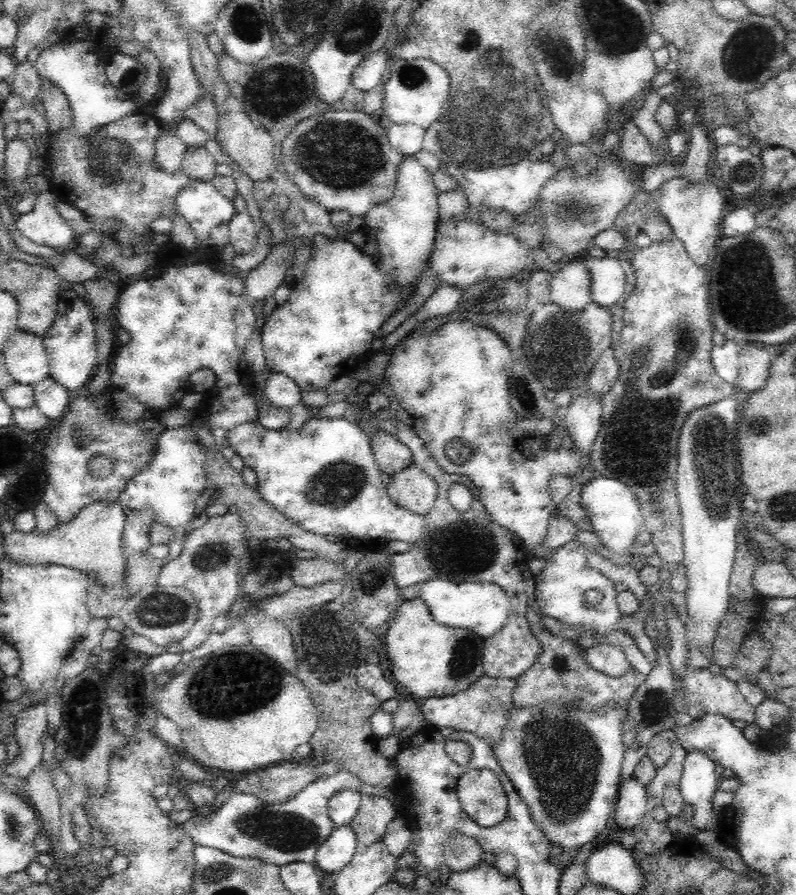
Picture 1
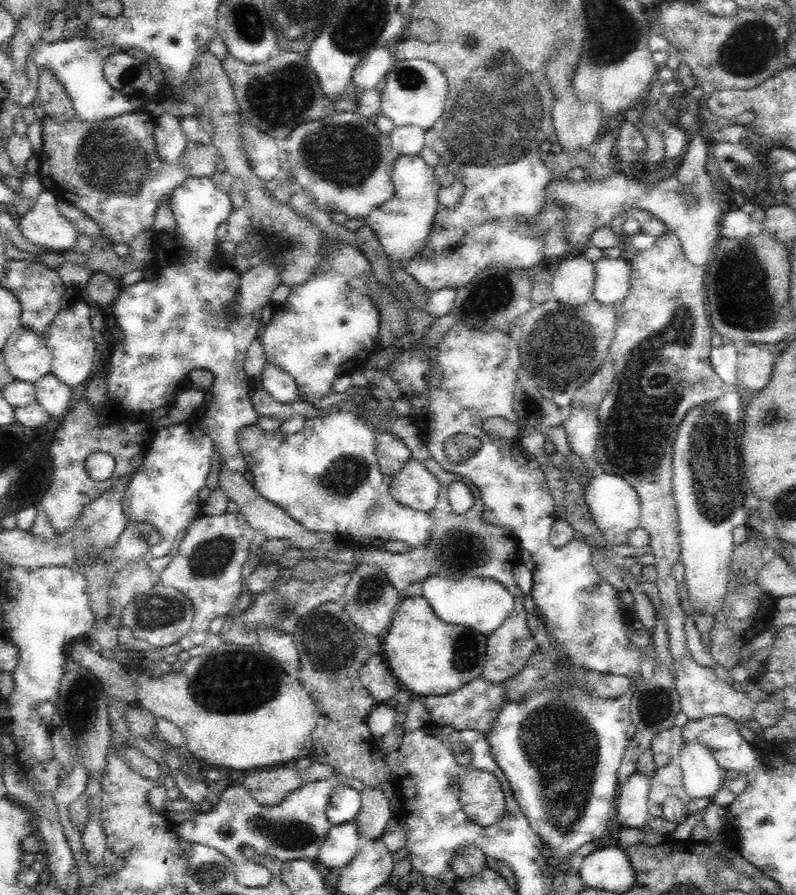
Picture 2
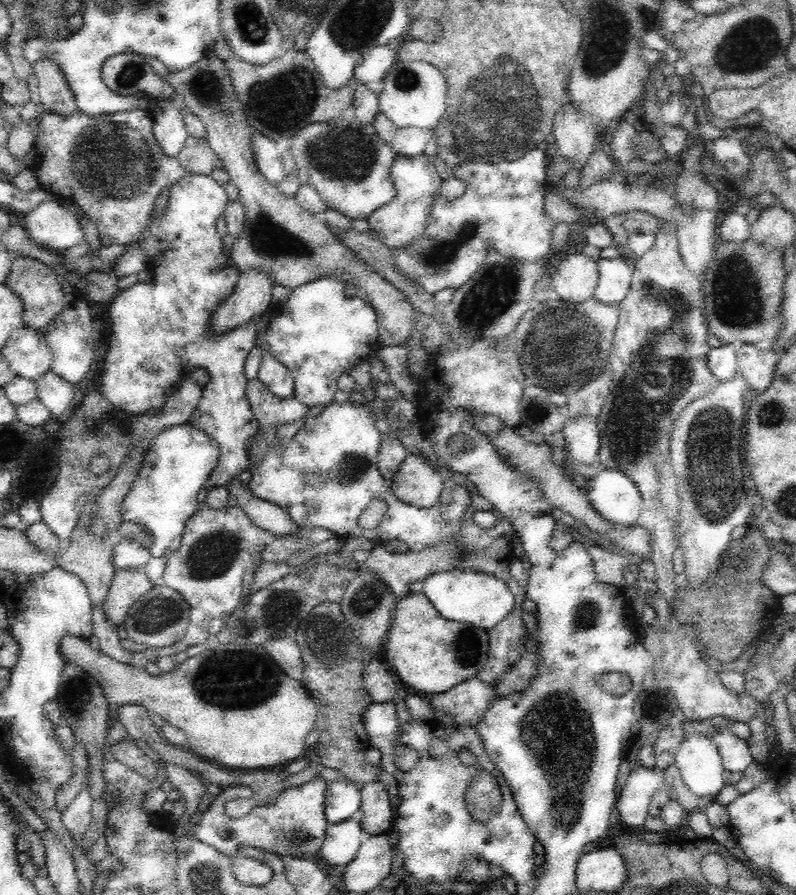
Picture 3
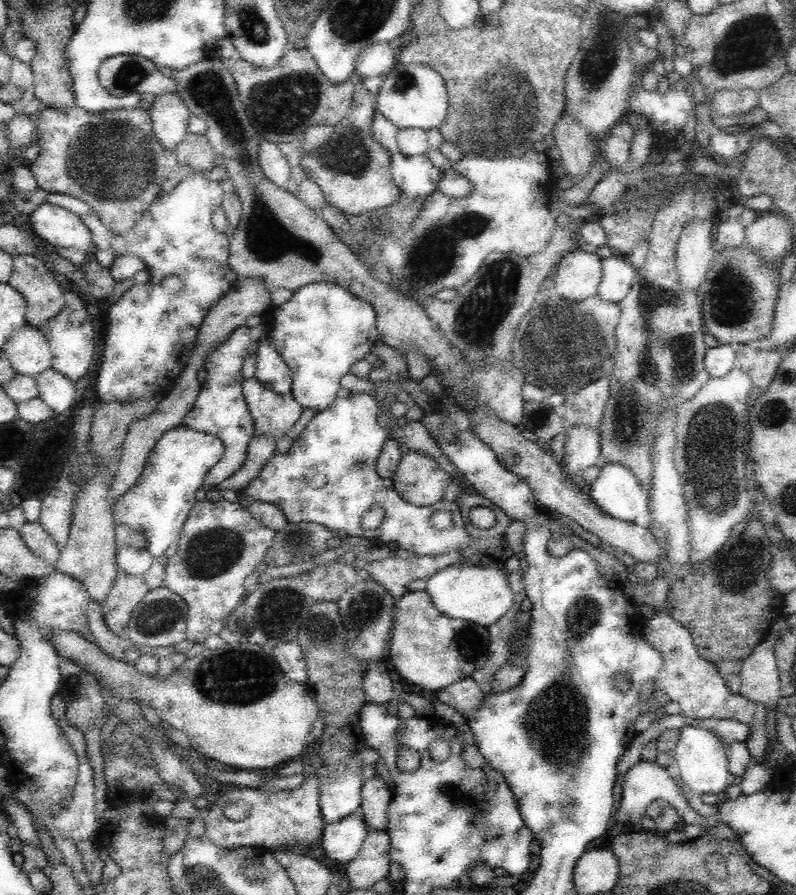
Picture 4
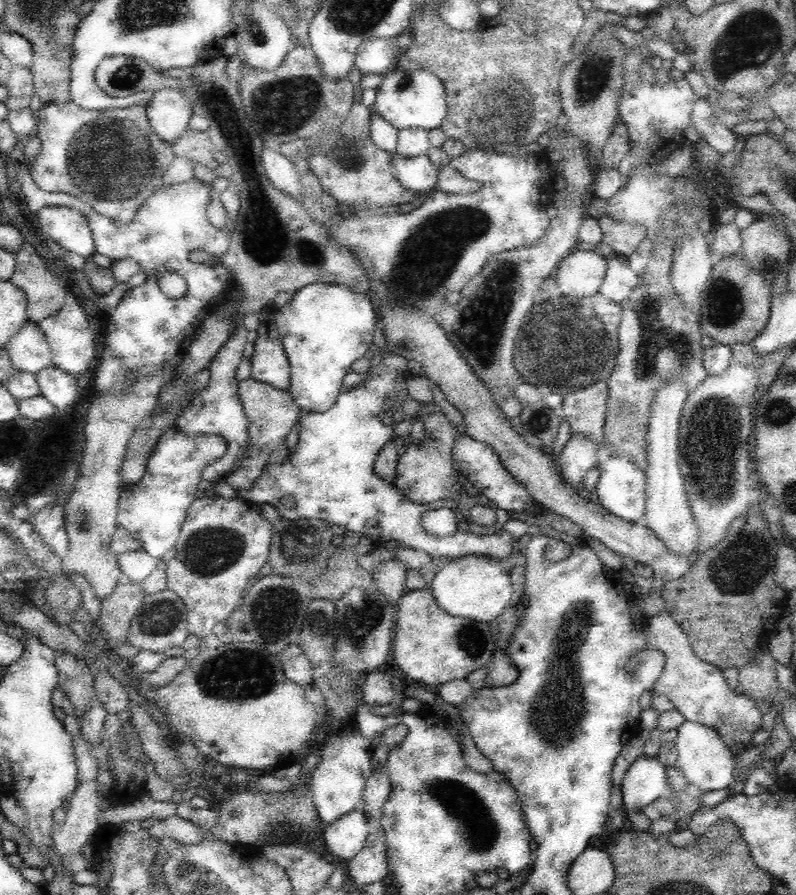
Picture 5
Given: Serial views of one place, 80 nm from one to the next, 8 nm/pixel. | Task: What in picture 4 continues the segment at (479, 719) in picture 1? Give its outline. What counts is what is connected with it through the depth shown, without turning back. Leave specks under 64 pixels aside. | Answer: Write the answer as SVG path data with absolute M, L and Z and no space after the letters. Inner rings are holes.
M463 678L449 684L446 688L436 691L434 701L439 700L444 704L452 706L467 718L467 716L483 701L485 692L472 678Z

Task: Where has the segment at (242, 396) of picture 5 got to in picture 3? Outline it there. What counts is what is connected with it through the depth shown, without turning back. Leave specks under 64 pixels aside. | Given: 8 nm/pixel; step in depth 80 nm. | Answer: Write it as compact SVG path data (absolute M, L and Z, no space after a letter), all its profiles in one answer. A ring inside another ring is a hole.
M257 378L247 382L246 396L260 426L271 424L278 428L282 424L295 420L304 420L309 406L302 404L295 397L280 399L272 394Z

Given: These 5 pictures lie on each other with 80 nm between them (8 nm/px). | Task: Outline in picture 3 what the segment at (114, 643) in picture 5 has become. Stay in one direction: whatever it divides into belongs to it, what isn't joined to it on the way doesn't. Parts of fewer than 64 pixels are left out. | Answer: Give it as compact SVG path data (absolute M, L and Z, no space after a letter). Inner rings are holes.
M144 567L117 569L106 600L101 606L108 621L116 627L124 625L128 611L153 586Z

